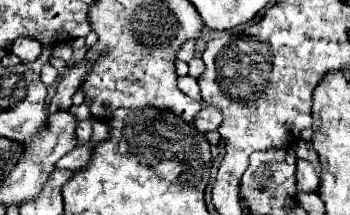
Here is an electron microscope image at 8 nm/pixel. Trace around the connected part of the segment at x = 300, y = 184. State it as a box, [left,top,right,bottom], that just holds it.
[297,159,319,191]

